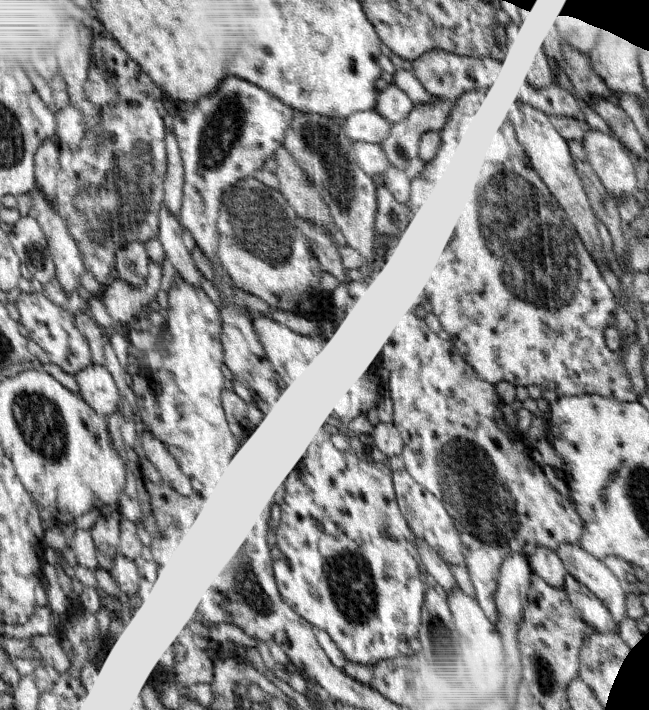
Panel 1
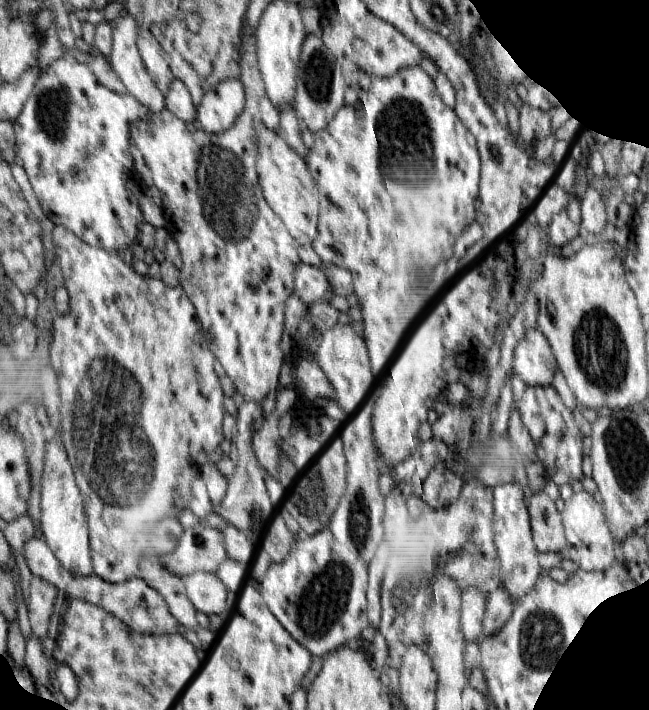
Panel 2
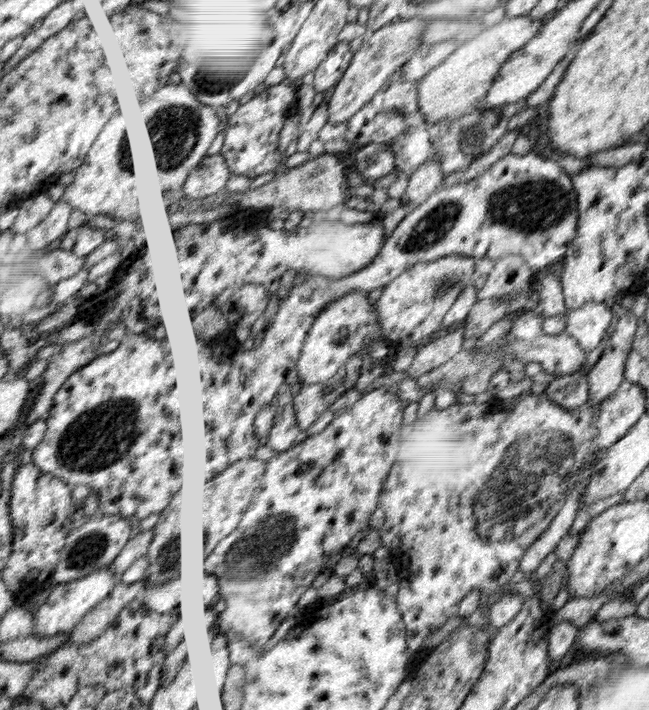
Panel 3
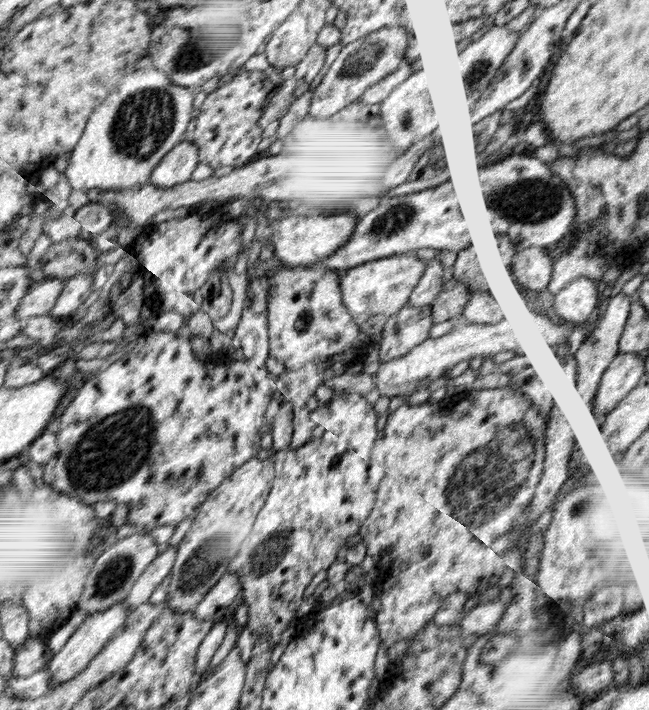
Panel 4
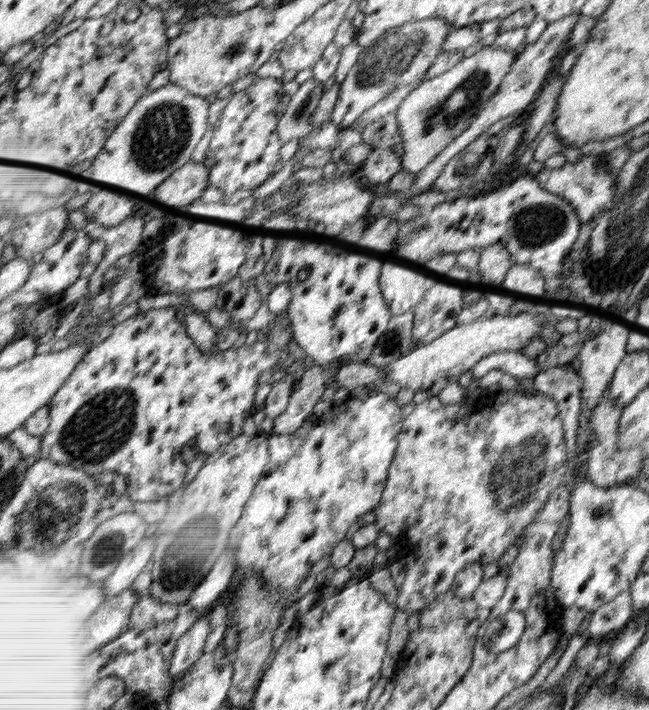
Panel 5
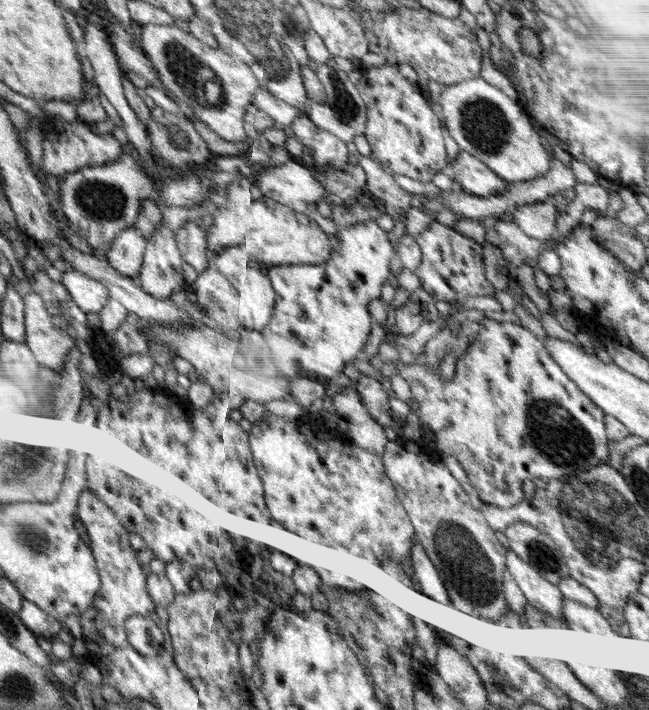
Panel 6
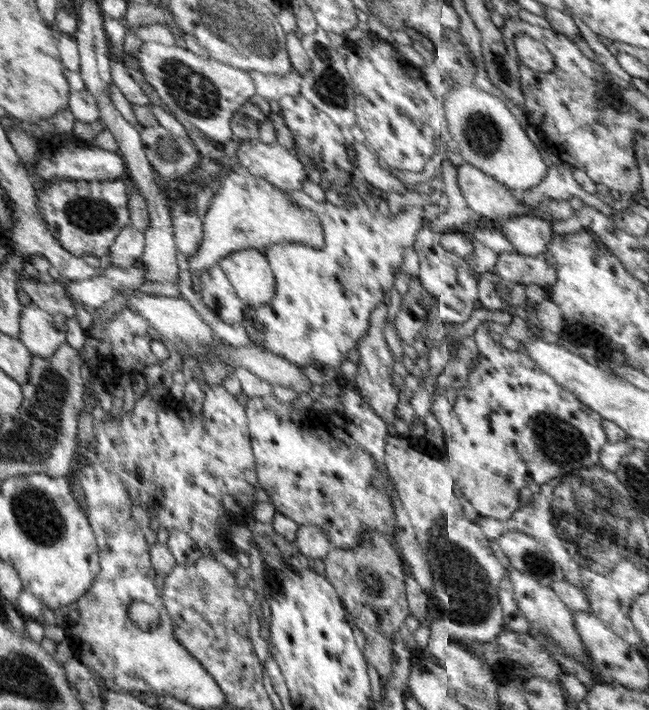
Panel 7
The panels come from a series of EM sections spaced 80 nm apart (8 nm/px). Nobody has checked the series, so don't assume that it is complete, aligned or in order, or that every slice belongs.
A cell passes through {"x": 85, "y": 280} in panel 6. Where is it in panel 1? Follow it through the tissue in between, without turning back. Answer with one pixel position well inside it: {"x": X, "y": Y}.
{"x": 394, "y": 103}

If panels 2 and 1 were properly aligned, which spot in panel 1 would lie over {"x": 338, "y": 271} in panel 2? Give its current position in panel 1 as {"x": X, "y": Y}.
{"x": 367, "y": 459}

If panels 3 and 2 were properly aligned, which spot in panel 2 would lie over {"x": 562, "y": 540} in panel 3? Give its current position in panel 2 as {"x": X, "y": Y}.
{"x": 44, "y": 432}

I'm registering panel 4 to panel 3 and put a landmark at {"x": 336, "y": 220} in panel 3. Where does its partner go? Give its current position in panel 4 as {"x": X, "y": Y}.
{"x": 295, "y": 210}

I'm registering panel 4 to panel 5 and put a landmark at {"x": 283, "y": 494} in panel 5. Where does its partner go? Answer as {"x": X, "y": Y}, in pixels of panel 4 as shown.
{"x": 291, "y": 511}

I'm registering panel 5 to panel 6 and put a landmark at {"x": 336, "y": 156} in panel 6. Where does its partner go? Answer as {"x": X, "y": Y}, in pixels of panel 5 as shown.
{"x": 311, "y": 170}

